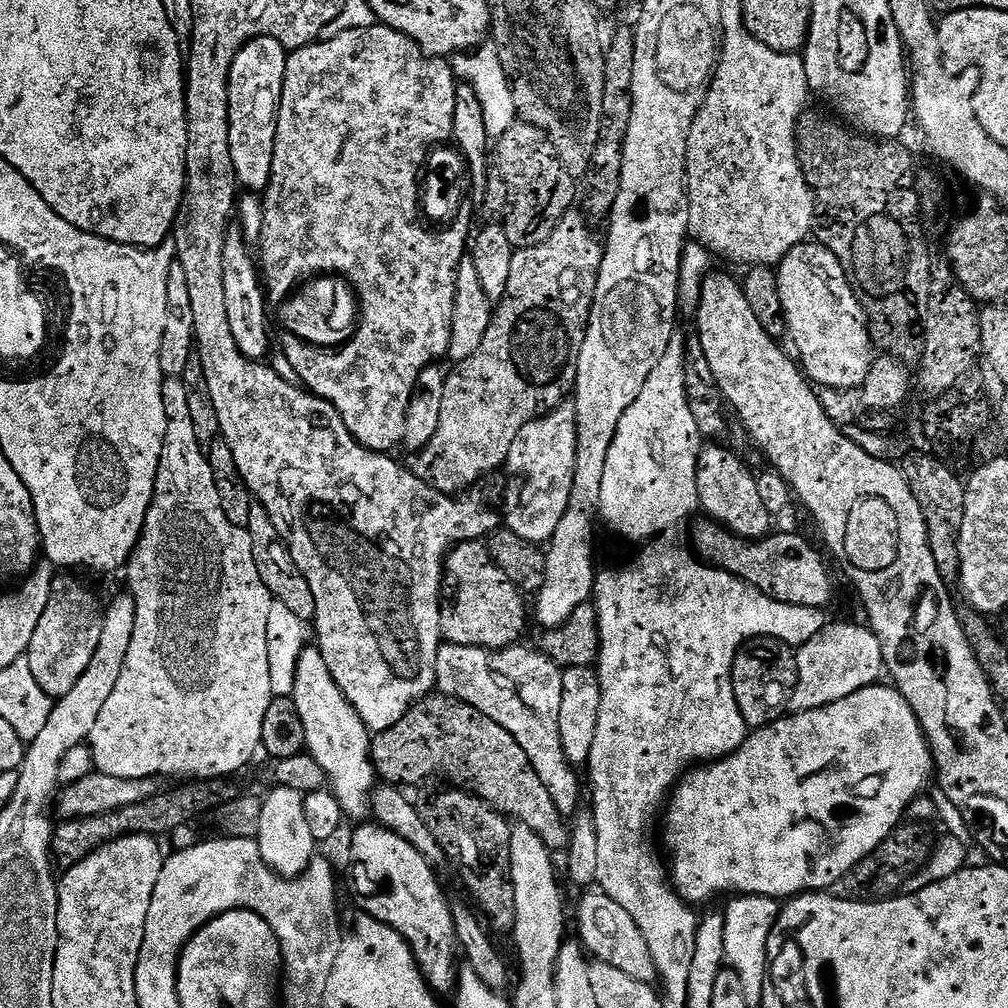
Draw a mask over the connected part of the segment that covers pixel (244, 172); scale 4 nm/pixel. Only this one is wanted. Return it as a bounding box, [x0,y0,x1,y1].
[230,38,289,193]

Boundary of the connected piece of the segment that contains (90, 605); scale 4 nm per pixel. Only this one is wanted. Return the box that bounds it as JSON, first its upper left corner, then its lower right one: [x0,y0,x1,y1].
[26,574,102,698]

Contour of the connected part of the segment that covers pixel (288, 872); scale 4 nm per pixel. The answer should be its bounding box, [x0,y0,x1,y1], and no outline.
[256,786,318,876]

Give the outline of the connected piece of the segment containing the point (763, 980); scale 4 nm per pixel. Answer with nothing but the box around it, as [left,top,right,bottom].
[724,895,781,1002]

